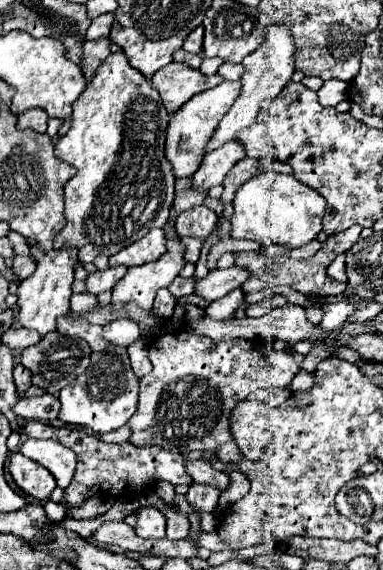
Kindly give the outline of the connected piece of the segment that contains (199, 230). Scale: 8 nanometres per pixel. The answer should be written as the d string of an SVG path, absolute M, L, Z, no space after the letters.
M199 205L191 211L181 213L175 221L175 229L179 237L197 237L205 243L215 229L215 221L217 221L217 215L205 205Z

